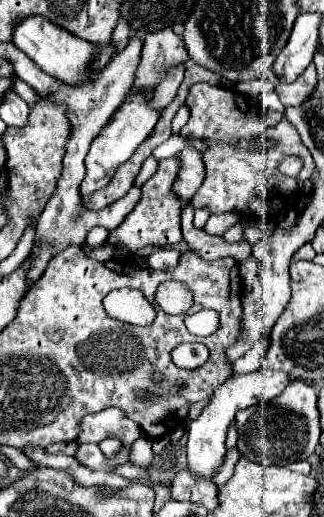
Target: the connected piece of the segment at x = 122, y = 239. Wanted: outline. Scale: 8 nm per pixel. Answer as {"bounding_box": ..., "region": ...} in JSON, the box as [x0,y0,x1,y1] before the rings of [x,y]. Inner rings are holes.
{"bounding_box":[109,157,181,253],"region":[[[175,157],[159,161],[159,169],[155,171],[155,175],[141,187],[139,203],[125,217],[125,221],[109,235],[111,245],[125,245],[131,253],[135,253],[145,247],[169,247],[173,245],[173,237],[181,237],[179,207],[175,207],[181,205],[181,202],[173,191],[179,168],[180,163]]]}

